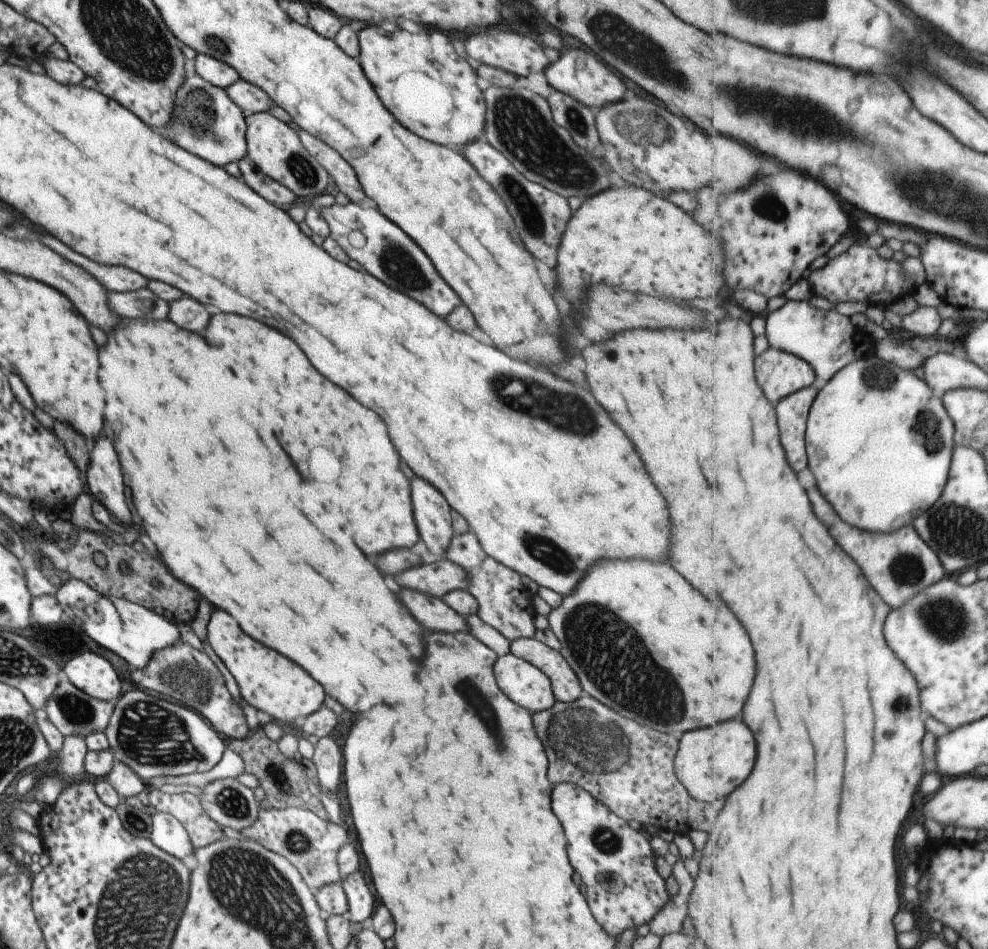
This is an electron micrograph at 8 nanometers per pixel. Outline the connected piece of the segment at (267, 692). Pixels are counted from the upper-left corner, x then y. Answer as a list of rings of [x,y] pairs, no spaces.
[[[222,610],[212,612],[206,638],[212,650],[236,679],[243,700],[270,715],[274,721],[284,725],[293,724],[299,716],[308,717],[324,705],[326,694],[322,686],[318,686],[302,668],[298,668],[282,654],[246,636],[230,614]]]

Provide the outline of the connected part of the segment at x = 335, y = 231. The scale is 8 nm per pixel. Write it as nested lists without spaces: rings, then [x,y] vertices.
[[[352,202],[347,206],[334,204],[319,211],[321,218],[328,224],[330,236],[340,244],[340,248],[358,264],[368,270],[368,274],[376,276],[386,286],[400,290],[426,308],[434,312],[436,316],[446,318],[456,306],[462,304],[462,300],[456,296],[452,288],[440,278],[436,268],[432,266],[430,258],[406,236],[402,230],[386,220],[376,208],[372,206],[360,206]]]

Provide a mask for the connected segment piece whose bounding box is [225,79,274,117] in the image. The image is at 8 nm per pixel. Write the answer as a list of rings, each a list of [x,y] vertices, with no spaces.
[[[237,79],[225,89],[225,92],[229,100],[232,100],[234,105],[242,110],[245,117],[260,112],[269,112],[269,109],[274,105],[266,92],[243,79]]]

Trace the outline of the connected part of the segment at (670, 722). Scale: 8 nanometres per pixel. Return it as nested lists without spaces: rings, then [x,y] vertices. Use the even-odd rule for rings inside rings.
[[[612,560],[606,564],[594,564],[590,572],[584,576],[582,584],[578,584],[578,592],[567,595],[563,598],[563,604],[556,609],[552,609],[548,615],[550,629],[558,638],[561,648],[560,653],[566,663],[579,679],[581,688],[586,690],[592,698],[602,702],[604,706],[612,708],[624,718],[630,718],[642,726],[674,734],[674,738],[680,738],[680,734],[696,728],[706,728],[712,724],[722,724],[728,720],[738,718],[744,712],[744,706],[752,694],[756,676],[758,676],[758,658],[756,658],[756,648],[752,644],[752,638],[748,630],[742,626],[738,616],[732,612],[732,608],[722,602],[722,600],[706,600],[698,590],[694,590],[670,564],[652,564],[646,560]]]

